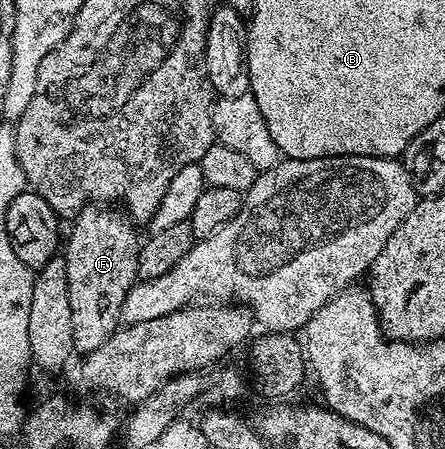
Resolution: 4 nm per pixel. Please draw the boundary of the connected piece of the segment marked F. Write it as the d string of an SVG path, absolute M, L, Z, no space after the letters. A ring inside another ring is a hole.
M89 205L75 216L72 232L67 232L62 258L68 274L68 292L74 329L73 348L87 353L98 349L121 326L120 307L126 293L138 281L138 259L142 244L133 220L112 205Z

